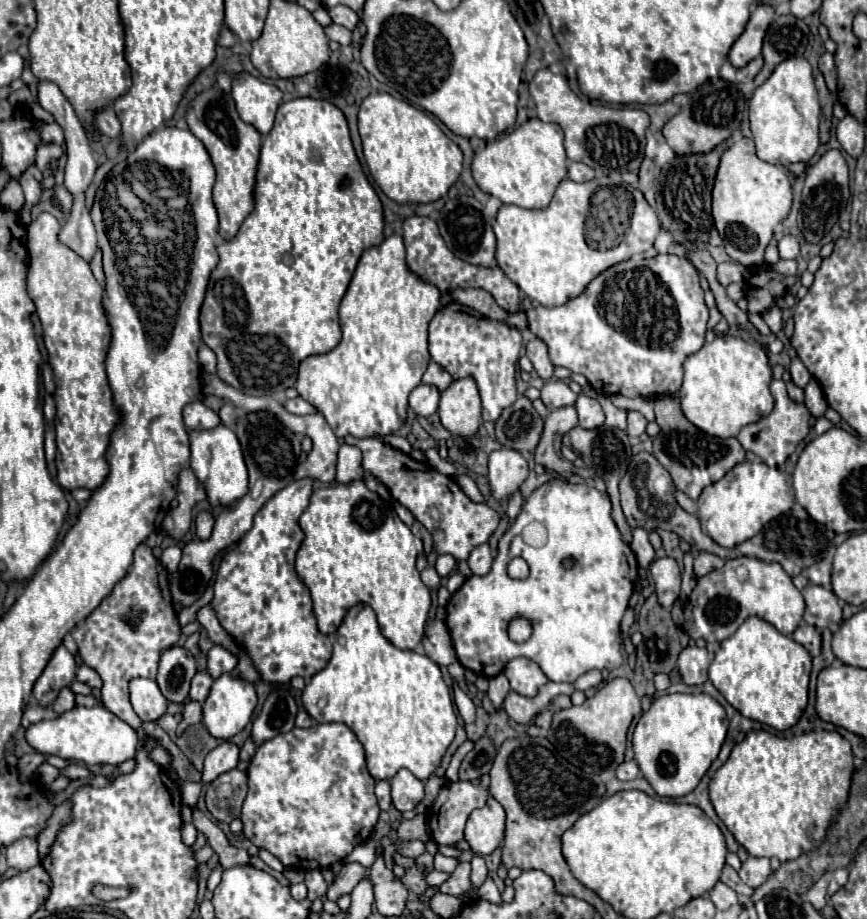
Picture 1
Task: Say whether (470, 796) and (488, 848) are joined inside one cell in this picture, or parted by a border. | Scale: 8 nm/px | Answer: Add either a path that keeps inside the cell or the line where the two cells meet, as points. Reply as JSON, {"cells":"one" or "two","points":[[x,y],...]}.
{"cells":"two","points":[[465,840],[464,832],[470,814],[478,808],[483,808],[490,796]]}

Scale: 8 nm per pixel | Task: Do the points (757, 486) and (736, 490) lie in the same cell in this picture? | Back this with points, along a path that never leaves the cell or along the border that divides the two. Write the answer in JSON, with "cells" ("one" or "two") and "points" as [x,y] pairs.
{"cells":"one","points":[[737,500],[734,494]]}

